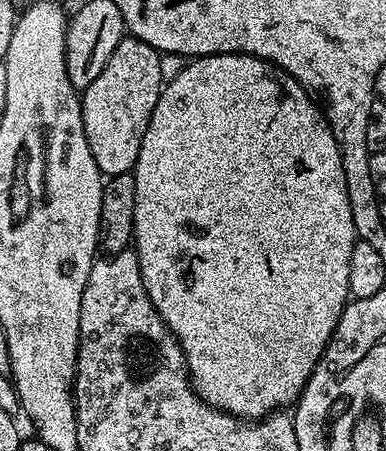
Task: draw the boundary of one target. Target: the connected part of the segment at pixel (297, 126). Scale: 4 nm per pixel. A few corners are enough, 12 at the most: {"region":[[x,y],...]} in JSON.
{"region":[[264,57],[165,82],[132,248],[194,392],[293,406],[351,300],[342,153]]}

